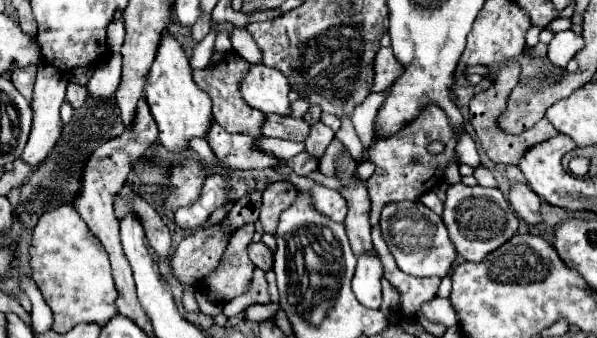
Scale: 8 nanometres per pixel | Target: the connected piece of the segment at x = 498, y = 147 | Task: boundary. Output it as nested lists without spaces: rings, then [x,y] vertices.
[[[510,63],[510,65],[506,65],[506,67],[500,67],[500,71],[498,71],[498,75],[496,75],[496,81],[492,83],[492,87],[488,87],[486,91],[474,95],[472,101],[470,101],[470,121],[472,121],[472,127],[474,127],[474,131],[476,131],[478,139],[480,139],[482,149],[486,151],[486,155],[488,155],[494,163],[504,163],[504,165],[512,163],[512,165],[516,165],[518,159],[520,159],[520,155],[522,155],[526,149],[530,149],[532,145],[542,143],[542,141],[546,141],[546,139],[550,139],[550,137],[554,137],[554,135],[558,133],[548,119],[540,119],[532,129],[528,129],[528,131],[524,131],[524,133],[520,133],[520,135],[508,135],[508,133],[504,133],[504,131],[498,129],[496,119],[498,119],[498,115],[502,113],[502,109],[504,109],[504,105],[506,105],[508,93],[516,87],[518,75],[520,75],[520,65],[518,65],[518,63]]]

